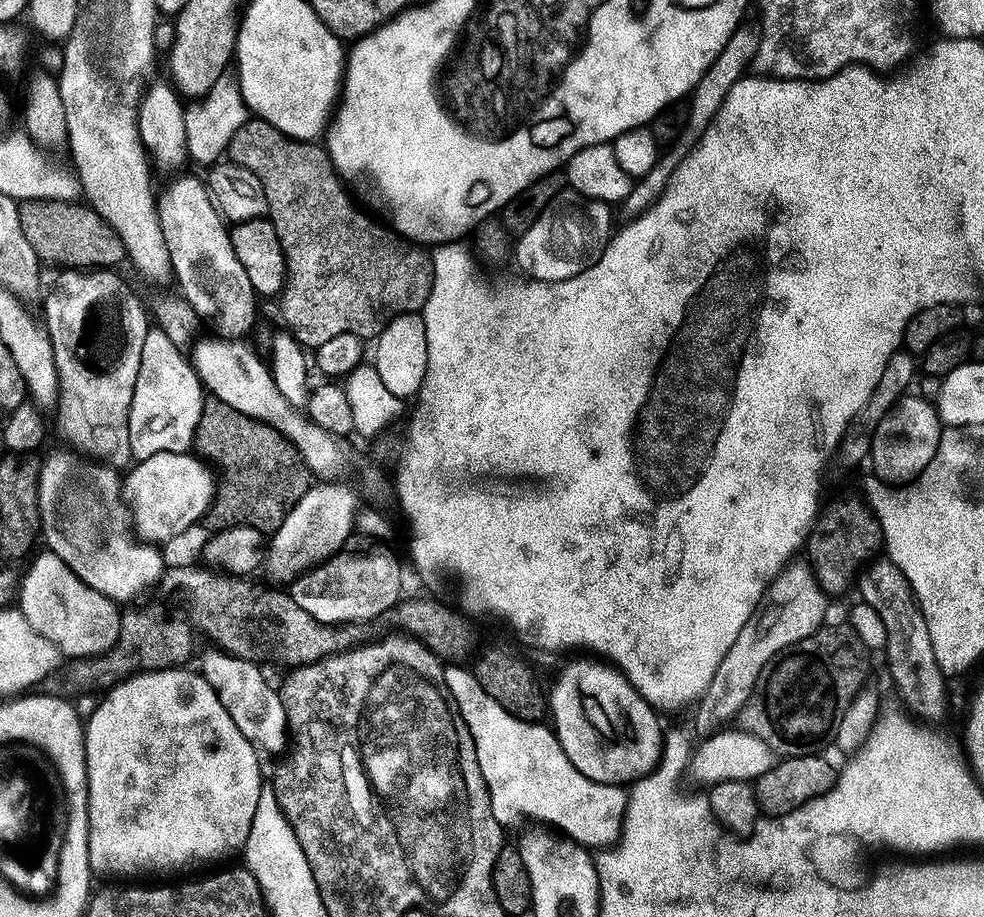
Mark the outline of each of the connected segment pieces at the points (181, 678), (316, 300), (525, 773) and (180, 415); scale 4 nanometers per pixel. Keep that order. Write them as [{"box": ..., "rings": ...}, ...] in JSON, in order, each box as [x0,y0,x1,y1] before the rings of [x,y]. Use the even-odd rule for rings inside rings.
[{"box":[84,666,262,876],"rings":[[[181,666],[178,668],[158,668],[153,672],[137,672],[135,676],[128,677],[127,680],[116,684],[103,693],[100,705],[92,712],[92,717],[87,717],[86,727],[84,730],[84,761],[86,762],[86,770],[88,771],[88,864],[92,868],[93,873],[104,876],[140,876],[143,872],[180,872],[183,868],[196,868],[199,864],[212,864],[215,860],[224,860],[227,856],[232,856],[240,847],[248,844],[248,835],[250,834],[250,826],[254,822],[254,810],[258,810],[258,798],[262,781],[260,781],[260,760],[256,745],[242,734],[242,730],[238,730],[238,726],[234,726],[234,718],[230,718],[230,714],[226,714],[226,706],[222,706],[222,702],[218,702],[218,694],[214,694],[214,686],[210,686],[210,682],[206,682],[206,678],[201,676],[199,671],[193,670],[191,667]]]},{"box":[226,118,432,350],"rings":[[[249,118],[234,134],[226,151],[227,159],[232,160],[246,170],[250,170],[250,174],[254,174],[258,178],[258,182],[262,182],[262,190],[266,194],[266,202],[268,203],[266,216],[276,228],[278,242],[282,242],[284,264],[288,268],[288,280],[284,284],[284,291],[278,300],[280,312],[284,315],[285,322],[288,323],[285,324],[287,331],[291,332],[297,342],[308,350],[320,348],[322,342],[330,342],[330,338],[338,338],[338,334],[354,334],[361,338],[375,338],[396,316],[419,313],[423,309],[424,303],[427,302],[432,289],[431,255],[421,245],[397,234],[391,227],[388,227],[389,229],[383,228],[378,221],[371,220],[362,209],[356,208],[355,202],[352,201],[351,194],[353,195],[353,193],[346,187],[345,181],[340,173],[336,171],[336,167],[333,166],[332,160],[328,157],[327,147],[320,145],[319,148],[318,145],[319,143],[316,142],[290,138],[265,120]]]},{"box":[445,666,628,850],"rings":[[[464,666],[445,667],[446,686],[476,743],[478,766],[489,788],[490,804],[493,806],[497,822],[503,826],[520,824],[523,820],[539,822],[559,830],[569,840],[583,844],[589,850],[603,850],[615,845],[620,839],[620,829],[624,826],[624,811],[628,809],[627,791],[619,784],[599,784],[586,778],[570,762],[570,758],[566,758],[555,731],[547,723],[523,720],[510,714],[502,706],[498,706],[498,702],[494,702],[490,694],[486,694],[475,671],[468,669],[467,672],[460,667]]]},{"box":[128,326,206,462],"rings":[[[160,326],[153,327],[150,339],[143,343],[142,350],[156,360],[173,360],[180,369],[176,376],[176,393],[172,400],[159,400],[152,396],[152,388],[148,385],[149,365],[142,363],[138,367],[138,378],[134,383],[133,401],[128,410],[128,430],[130,434],[130,450],[133,461],[139,462],[154,454],[163,452],[187,452],[193,447],[196,438],[198,418],[202,414],[202,406],[206,399],[206,389],[200,382],[200,375],[193,370],[191,359],[180,352],[179,347],[166,338]]]}]

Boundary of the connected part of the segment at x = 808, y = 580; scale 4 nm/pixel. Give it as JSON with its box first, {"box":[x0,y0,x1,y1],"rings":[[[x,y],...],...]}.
{"box":[694,561,829,737],"rings":[[[789,561],[773,580],[766,593],[767,603],[739,631],[738,637],[734,640],[734,646],[730,646],[723,662],[715,671],[710,686],[697,701],[694,728],[698,737],[712,736],[721,731],[728,720],[733,721],[756,688],[757,679],[765,665],[782,649],[812,636],[825,623],[827,602],[829,603],[826,594],[816,583],[811,567],[805,561],[798,561]]]}

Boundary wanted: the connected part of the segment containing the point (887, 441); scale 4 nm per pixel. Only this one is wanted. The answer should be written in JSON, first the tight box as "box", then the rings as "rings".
{"box":[869,392,944,486],"rings":[[[914,392],[905,393],[880,420],[872,435],[869,465],[876,474],[876,480],[889,486],[903,486],[911,483],[924,472],[937,452],[938,442],[944,431],[943,423],[935,405]]]}

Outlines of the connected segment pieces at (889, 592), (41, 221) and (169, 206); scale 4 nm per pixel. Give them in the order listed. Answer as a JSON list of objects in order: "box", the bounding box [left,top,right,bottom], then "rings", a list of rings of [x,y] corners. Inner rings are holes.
[{"box":[858,559,946,722],"rings":[[[880,559],[869,563],[861,571],[858,577],[859,599],[874,606],[886,625],[884,652],[888,656],[888,672],[892,675],[901,698],[908,703],[907,711],[915,714],[921,721],[932,722],[928,720],[936,720],[944,712],[946,677],[936,661],[934,646],[930,642],[930,630],[915,596],[912,595],[911,586],[891,560]]]},{"box":[18,200,126,270],"rings":[[[21,200],[19,201],[18,219],[21,230],[26,234],[30,246],[34,248],[37,258],[45,265],[61,264],[61,269],[93,270],[115,269],[120,263],[125,263],[126,253],[124,243],[119,234],[101,217],[95,207],[88,208],[81,202],[73,200]]]},{"box":[155,176,256,338],"rings":[[[180,176],[155,201],[156,215],[160,218],[160,229],[166,242],[168,257],[172,262],[172,276],[180,283],[179,290],[188,300],[190,306],[200,316],[201,321],[213,324],[219,335],[224,338],[244,338],[256,320],[256,291],[250,286],[250,278],[246,278],[246,270],[242,262],[238,262],[238,254],[234,254],[234,246],[230,242],[230,228],[220,211],[212,204],[208,196],[205,181],[196,176]]]}]

